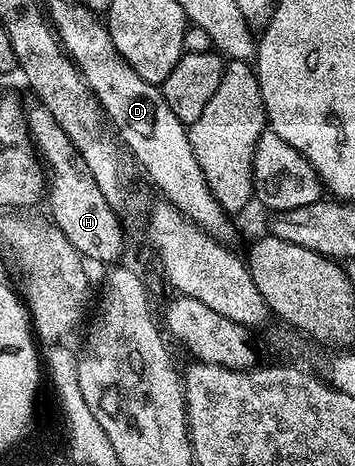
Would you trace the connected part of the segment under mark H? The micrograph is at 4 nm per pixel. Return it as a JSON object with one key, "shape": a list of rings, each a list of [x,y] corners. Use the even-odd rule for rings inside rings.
{"shape":[[[40,103],[28,106],[27,120],[29,135],[47,166],[47,205],[49,201],[50,213],[48,216],[53,224],[61,228],[63,235],[67,235],[71,247],[78,249],[82,258],[90,262],[91,260],[120,262],[117,260],[125,249],[125,233],[121,230],[120,219],[117,218],[118,210],[100,195],[89,197],[89,189],[91,193],[97,188],[95,179],[89,174],[89,168],[83,163],[79,151],[70,143],[67,134],[60,129],[59,123],[52,117],[47,107]]]}

